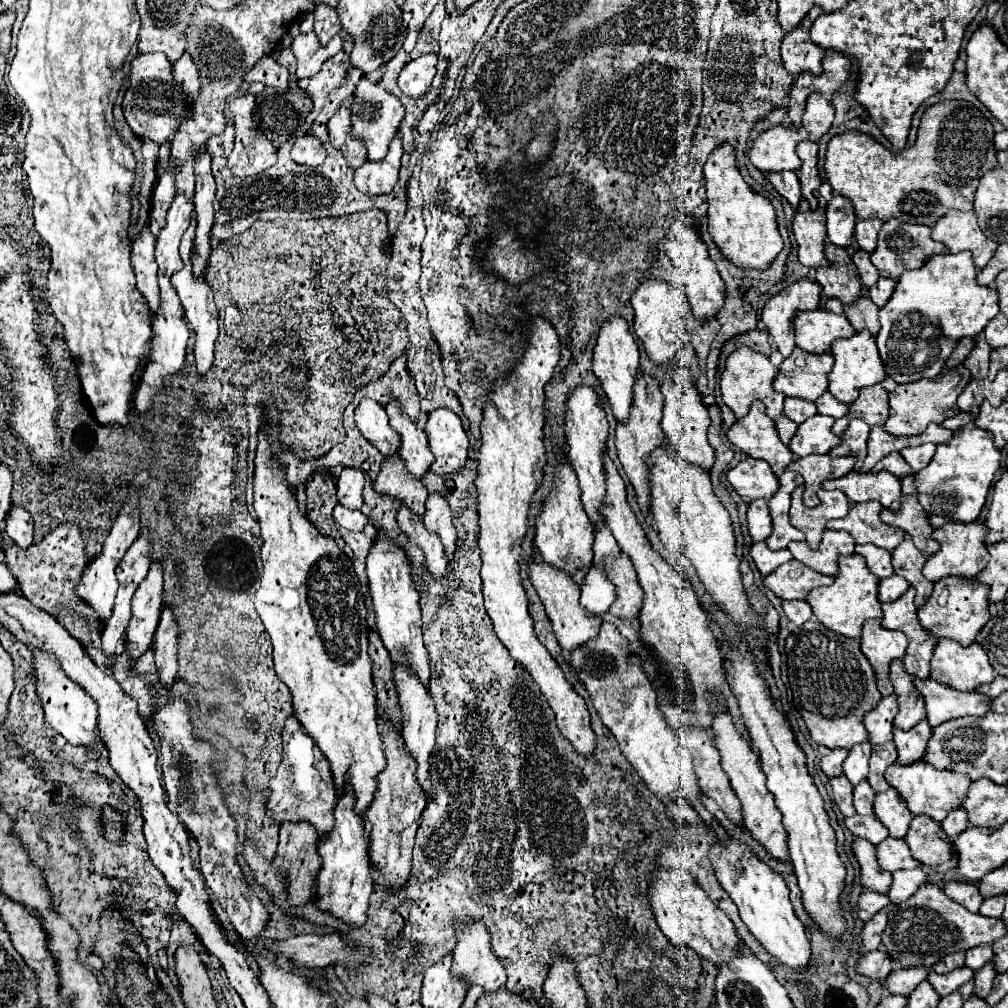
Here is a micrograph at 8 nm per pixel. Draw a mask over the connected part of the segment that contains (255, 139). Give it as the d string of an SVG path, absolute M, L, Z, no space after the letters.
M247 92L229 104L235 116L235 148L229 154L229 168L235 176L247 178L271 168L277 162L277 148L253 120L255 94Z

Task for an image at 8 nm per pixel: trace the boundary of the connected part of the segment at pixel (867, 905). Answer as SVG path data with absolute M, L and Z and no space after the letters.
M865 890L859 898L859 918L861 920L869 920L871 916L875 916L881 908L885 908L889 904L889 896L885 894L879 894L879 892L873 892L873 890Z

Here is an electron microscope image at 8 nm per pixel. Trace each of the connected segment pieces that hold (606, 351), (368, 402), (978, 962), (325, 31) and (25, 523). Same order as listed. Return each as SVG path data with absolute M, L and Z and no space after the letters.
M611 318L609 322L603 324L595 346L593 372L601 380L601 386L609 398L615 418L621 424L625 424L629 420L629 410L633 406L633 386L637 382L637 372L639 372L639 348L629 332L629 324L623 318Z
M365 398L361 400L357 412L355 412L355 422L361 434L375 444L385 456L395 454L401 446L401 436L397 436L397 430L389 424L389 416L385 412L385 406L379 404L377 400Z
M977 946L967 950L967 962L965 966L971 968L973 972L977 972L981 966L985 966L989 960L993 958L993 948L991 946Z
M319 4L315 8L315 34L319 36L321 44L327 44L331 40L331 36L341 32L341 22L337 16L335 8L329 8L327 4Z
M11 506L5 518L5 532L15 540L17 546L27 548L33 544L33 520L31 514L21 506Z

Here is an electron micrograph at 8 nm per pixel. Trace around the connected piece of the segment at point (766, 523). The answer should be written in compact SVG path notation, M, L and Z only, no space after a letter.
M759 498L759 500L749 502L747 520L749 520L749 534L751 534L753 542L767 540L773 530L773 520L769 514L769 500Z

